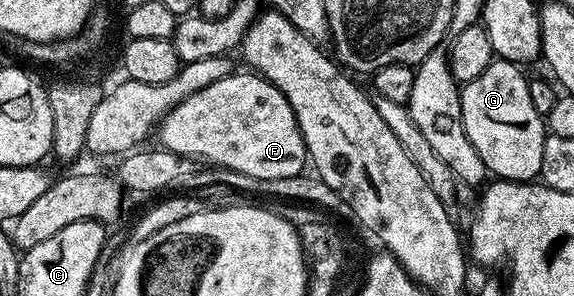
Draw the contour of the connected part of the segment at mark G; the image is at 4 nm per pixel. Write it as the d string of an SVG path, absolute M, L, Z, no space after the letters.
M495 60L485 69L483 76L475 76L475 80L461 86L461 111L467 140L475 144L475 152L479 152L490 175L510 182L527 182L540 175L543 144L547 133L546 119L539 112L535 112L535 104L531 104L529 78L521 70L524 69L516 62Z

